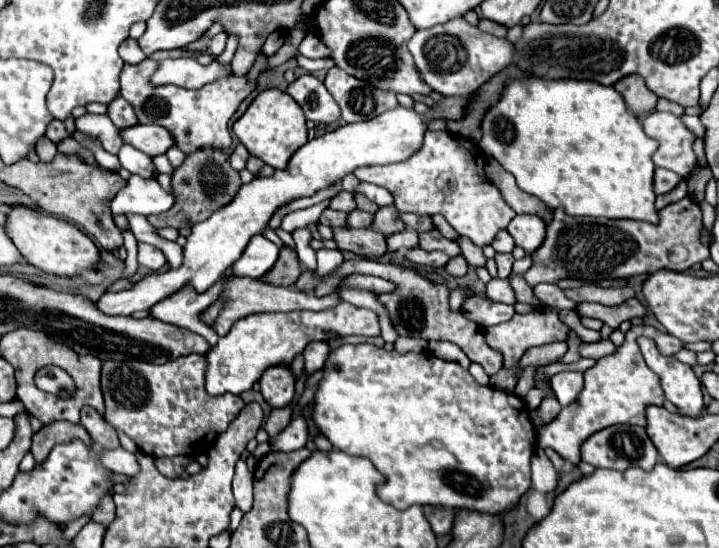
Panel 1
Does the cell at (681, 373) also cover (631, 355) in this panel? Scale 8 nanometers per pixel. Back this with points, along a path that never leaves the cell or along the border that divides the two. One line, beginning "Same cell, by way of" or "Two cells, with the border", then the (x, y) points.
Two cells, with the border (661, 387), (660, 378), (657, 378), (656, 373), (648, 367), (642, 355), (638, 342), (640, 338)

